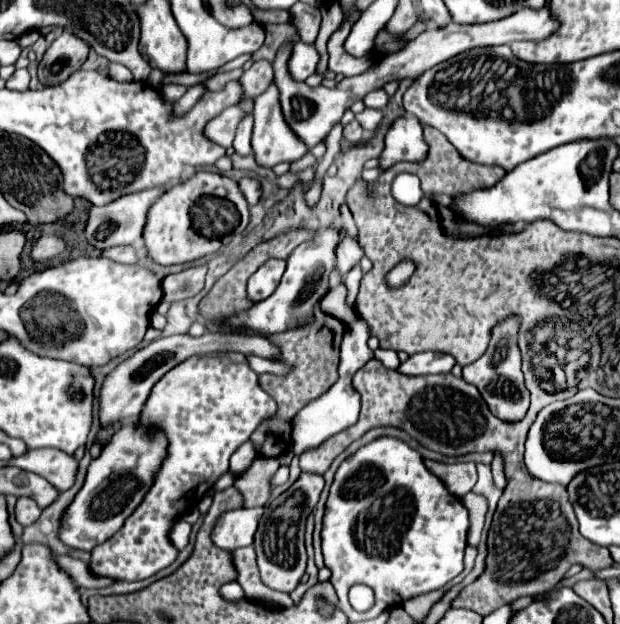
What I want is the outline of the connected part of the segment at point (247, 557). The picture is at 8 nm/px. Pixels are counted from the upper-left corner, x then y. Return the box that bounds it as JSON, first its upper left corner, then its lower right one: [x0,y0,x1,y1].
[232,546,291,608]

